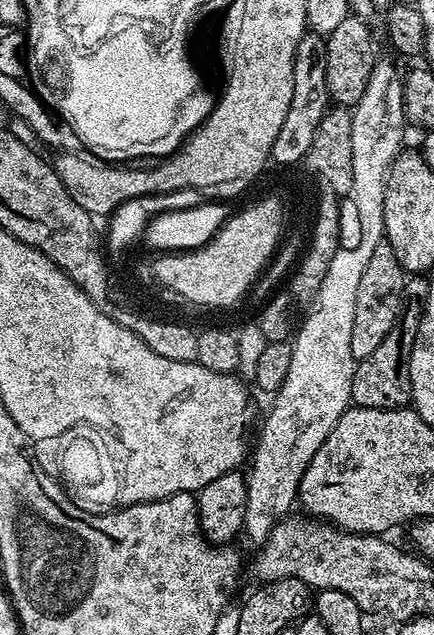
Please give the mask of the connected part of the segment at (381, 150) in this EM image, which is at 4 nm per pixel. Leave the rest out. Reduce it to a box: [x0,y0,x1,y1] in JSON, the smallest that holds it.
[243,56,404,548]

